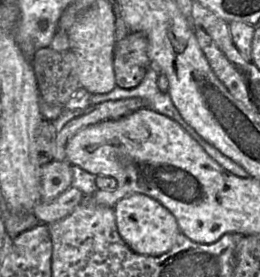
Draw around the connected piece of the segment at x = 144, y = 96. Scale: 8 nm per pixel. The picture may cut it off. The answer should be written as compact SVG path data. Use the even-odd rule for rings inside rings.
M149 65L146 76L137 87L132 89L115 87L112 91L105 94L93 95L90 98L90 104L93 106L106 101L140 98L144 101L146 105L145 108L175 120L191 136L197 135L194 130L182 119L170 96L167 93L163 93L159 89L157 79L160 73L160 69L151 68Z

